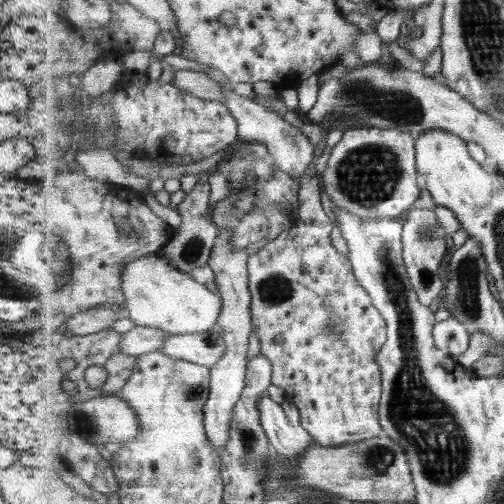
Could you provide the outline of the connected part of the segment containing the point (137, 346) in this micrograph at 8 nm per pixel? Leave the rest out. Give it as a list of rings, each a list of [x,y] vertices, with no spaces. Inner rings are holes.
[[[139,325],[133,326],[124,334],[122,351],[138,358],[143,354],[161,351],[169,335],[162,329]]]

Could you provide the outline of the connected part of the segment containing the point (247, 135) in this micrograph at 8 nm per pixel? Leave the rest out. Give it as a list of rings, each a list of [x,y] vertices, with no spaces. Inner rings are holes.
[[[228,82],[220,83],[226,88],[227,106],[238,119],[239,140],[262,143],[268,149],[268,159],[272,161],[281,171],[291,175],[295,179],[305,177],[309,171],[311,163],[315,158],[316,146],[299,130],[299,127],[293,126],[283,120],[283,115],[270,111],[264,105],[259,105],[253,99],[246,98],[236,94],[229,87]]]

